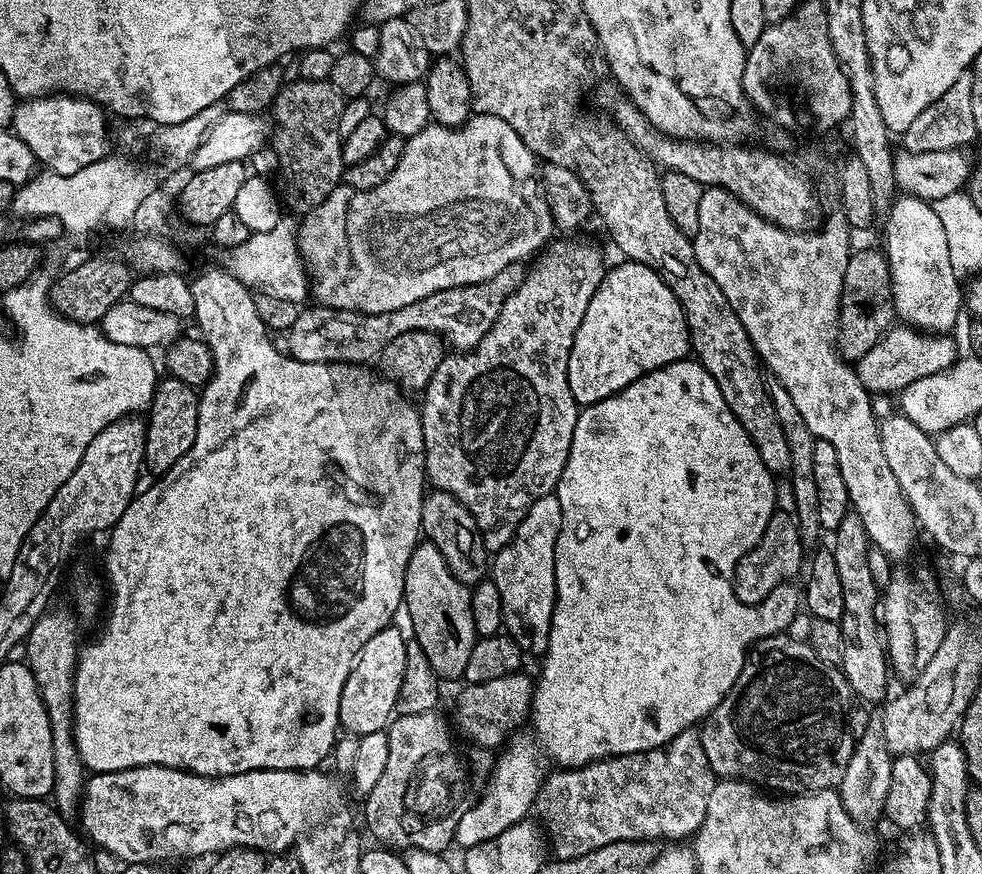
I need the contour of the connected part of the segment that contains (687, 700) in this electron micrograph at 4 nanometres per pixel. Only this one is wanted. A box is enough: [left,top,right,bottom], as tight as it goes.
[530,359,802,769]

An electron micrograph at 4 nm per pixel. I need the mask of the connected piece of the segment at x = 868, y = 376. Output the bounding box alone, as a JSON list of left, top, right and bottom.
[855,326,958,394]

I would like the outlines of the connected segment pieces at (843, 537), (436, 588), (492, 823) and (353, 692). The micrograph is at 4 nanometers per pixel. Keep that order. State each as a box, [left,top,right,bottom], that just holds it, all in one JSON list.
[[830,510,890,706],[404,543,478,680],[454,744,542,850],[340,626,407,738]]

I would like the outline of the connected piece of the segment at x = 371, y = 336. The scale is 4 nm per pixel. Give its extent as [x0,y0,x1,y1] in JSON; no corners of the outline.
[294,263,525,365]

